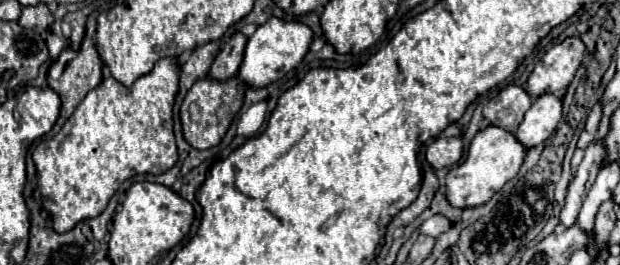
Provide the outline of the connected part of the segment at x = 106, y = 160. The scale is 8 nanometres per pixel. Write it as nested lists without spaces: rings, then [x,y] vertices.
[[[160,59],[154,69],[136,79],[130,89],[106,77],[80,101],[56,137],[36,145],[32,159],[38,171],[38,185],[32,197],[50,213],[56,233],[68,233],[80,221],[98,217],[120,183],[132,175],[160,175],[176,163],[178,153],[172,133],[176,93],[176,59]]]

